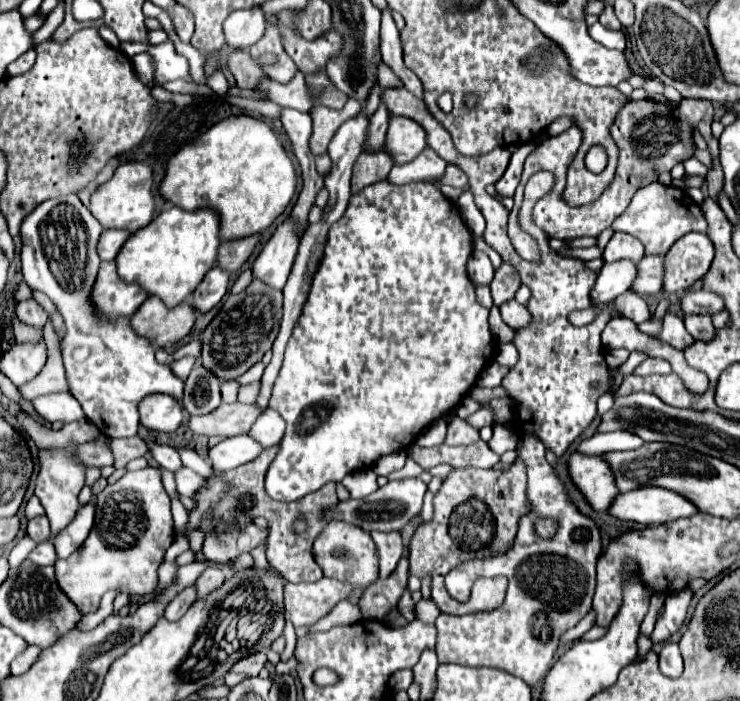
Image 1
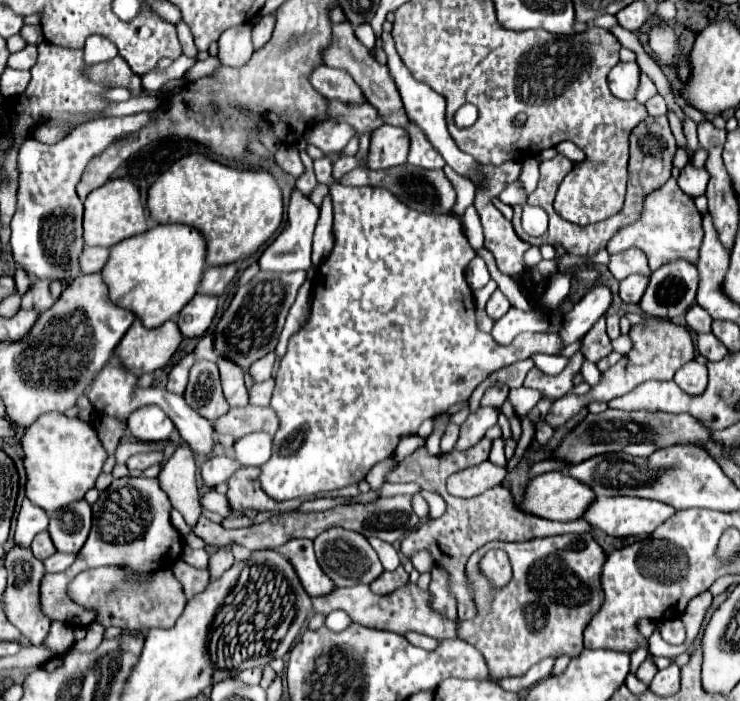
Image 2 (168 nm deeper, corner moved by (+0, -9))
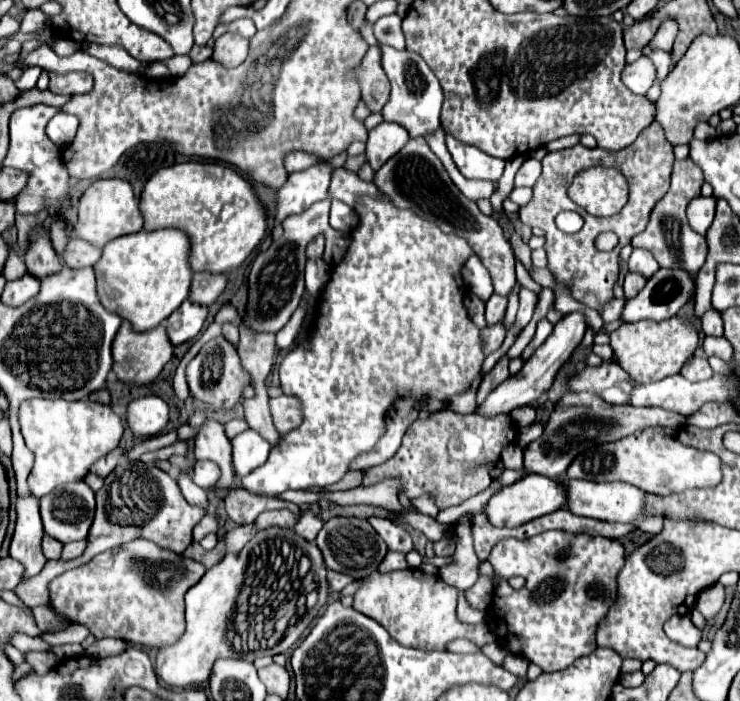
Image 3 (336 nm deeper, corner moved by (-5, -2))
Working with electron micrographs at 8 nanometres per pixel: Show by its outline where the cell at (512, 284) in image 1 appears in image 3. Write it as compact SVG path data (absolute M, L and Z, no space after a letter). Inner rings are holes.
M491 295L491 299L487 301L487 307L485 307L487 325L495 325L495 321L503 321L505 309L507 309L507 297Z

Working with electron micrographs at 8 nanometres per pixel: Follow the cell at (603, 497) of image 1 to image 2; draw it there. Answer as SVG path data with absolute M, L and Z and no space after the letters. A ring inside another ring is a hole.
M546 472L536 476L526 494L524 494L524 502L520 502L520 508L528 514L536 514L540 518L548 518L548 520L560 520L560 522L572 522L572 520L580 520L586 512L586 508L590 508L592 500L596 500L596 494L590 486L582 484L580 480L574 480L570 474L564 472Z

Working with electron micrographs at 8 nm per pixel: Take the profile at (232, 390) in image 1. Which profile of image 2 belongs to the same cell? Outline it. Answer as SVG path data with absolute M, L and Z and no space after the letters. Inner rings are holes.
M218 358L218 368L220 368L220 378L222 378L226 402L234 408L246 406L248 392L244 386L244 370L238 368L236 364L230 364L230 360L222 360L222 358Z

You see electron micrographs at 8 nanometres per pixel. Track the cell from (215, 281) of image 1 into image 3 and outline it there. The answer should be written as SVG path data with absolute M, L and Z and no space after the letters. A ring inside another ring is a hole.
M183 301L181 307L175 309L173 315L169 315L165 321L169 341L173 345L181 345L193 339L201 331L205 317L207 317L207 307L201 307L191 301Z

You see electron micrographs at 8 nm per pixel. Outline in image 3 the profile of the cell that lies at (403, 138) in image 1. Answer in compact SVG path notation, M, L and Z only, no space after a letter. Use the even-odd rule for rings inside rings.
M381 123L369 131L367 139L367 159L373 171L379 171L387 159L403 149L409 133L399 123Z

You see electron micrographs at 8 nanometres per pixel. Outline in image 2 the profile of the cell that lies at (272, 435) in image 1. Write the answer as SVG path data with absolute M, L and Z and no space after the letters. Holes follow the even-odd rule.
M254 432L240 438L234 446L236 460L242 466L262 466L272 456L272 436L266 432Z

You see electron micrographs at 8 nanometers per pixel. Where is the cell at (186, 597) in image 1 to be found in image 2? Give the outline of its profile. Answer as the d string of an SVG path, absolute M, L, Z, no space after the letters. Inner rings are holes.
M180 560L180 562L174 564L172 572L174 572L176 580L182 584L182 590L184 590L188 600L192 600L194 594L204 592L206 586L208 586L208 568L198 570L198 568L192 568L192 566L188 566L186 562Z

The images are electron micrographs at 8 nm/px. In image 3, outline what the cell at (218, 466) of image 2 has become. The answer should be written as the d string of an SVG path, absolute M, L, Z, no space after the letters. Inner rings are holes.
M197 461L193 467L193 483L197 483L203 489L209 489L217 483L221 471L215 463L211 461Z

